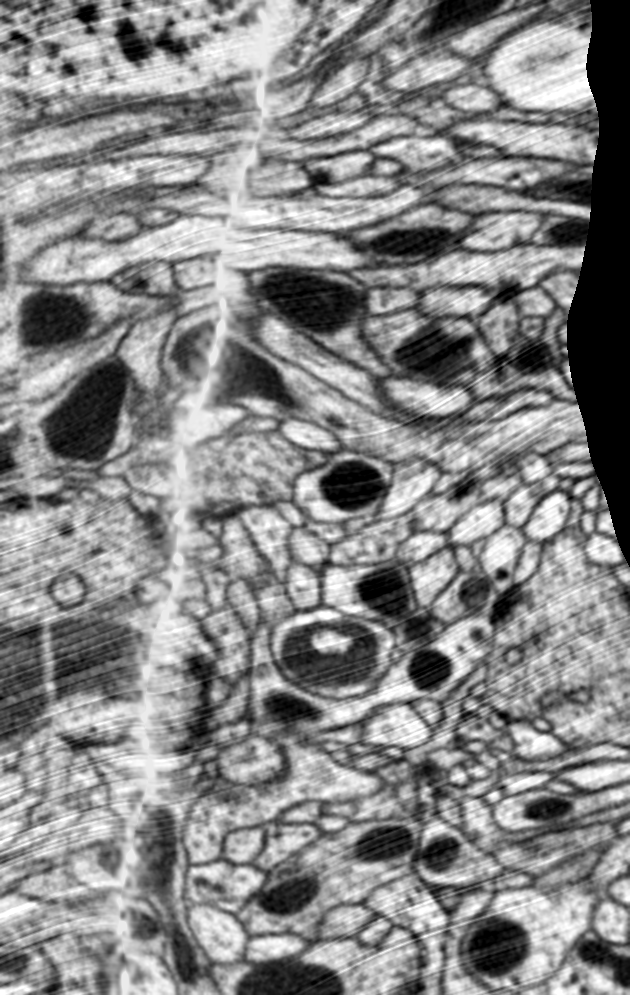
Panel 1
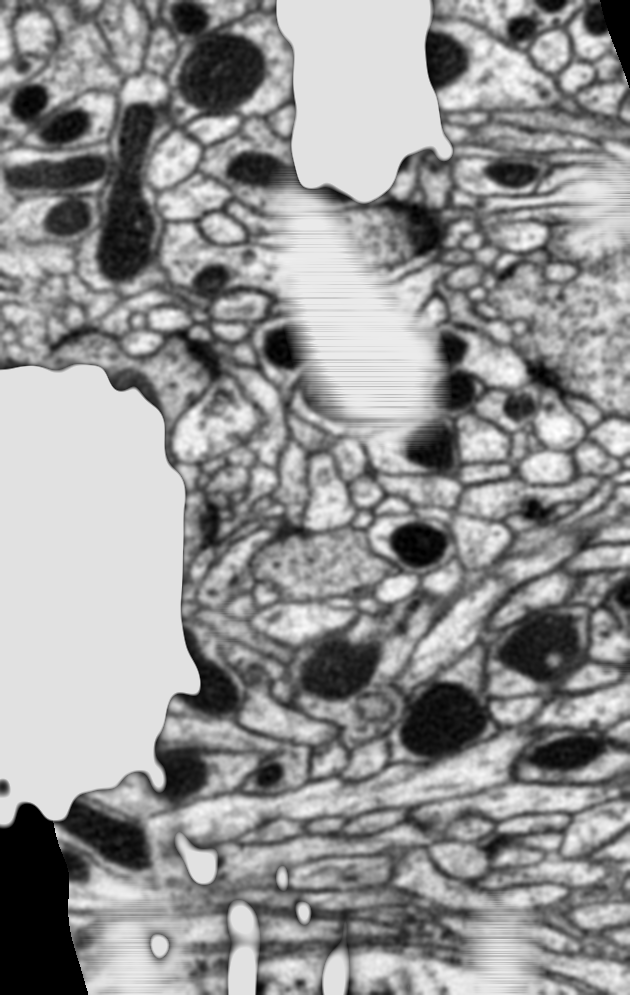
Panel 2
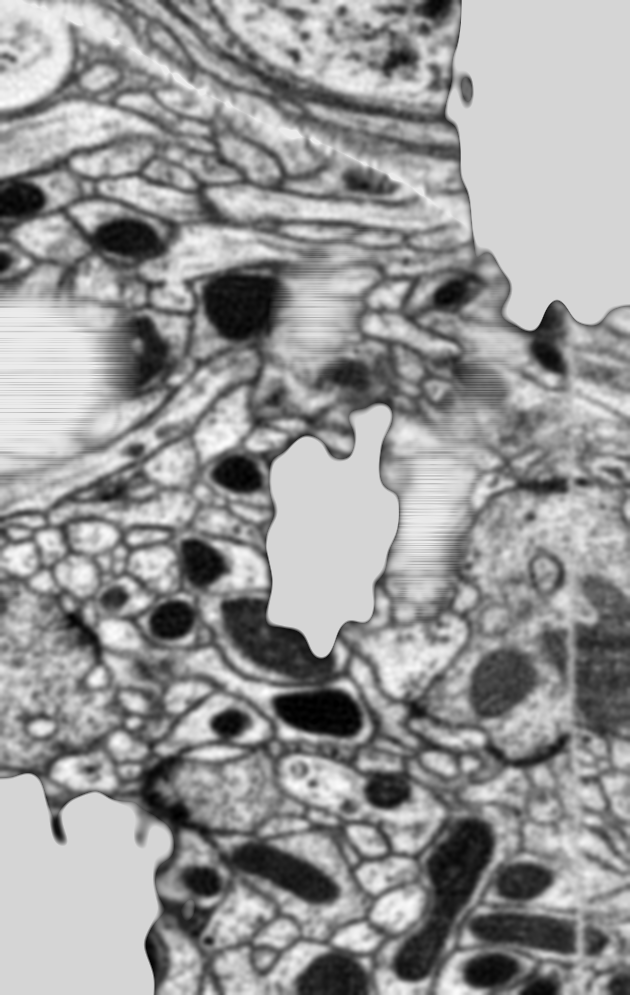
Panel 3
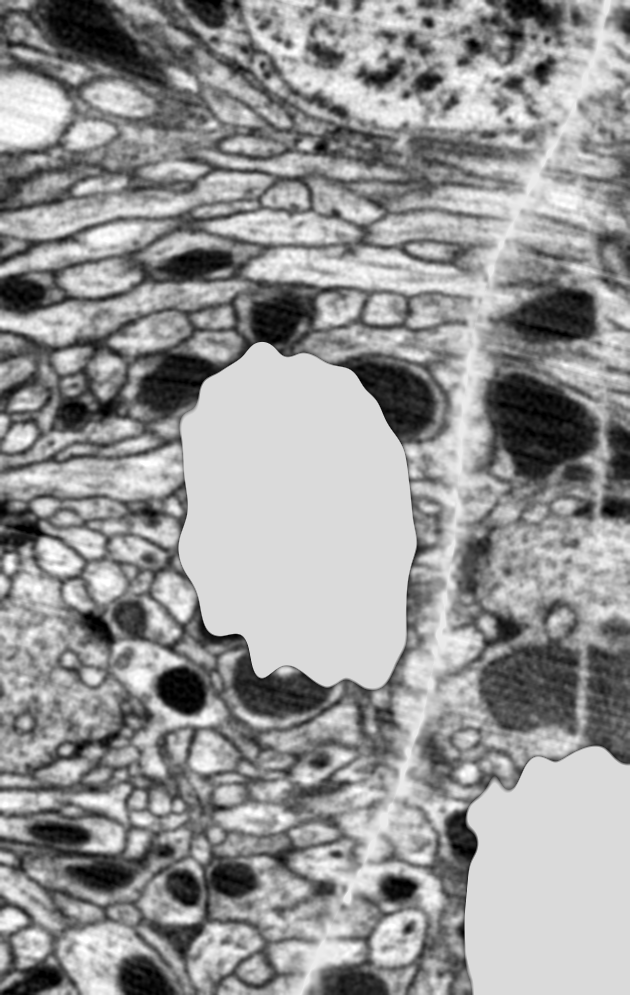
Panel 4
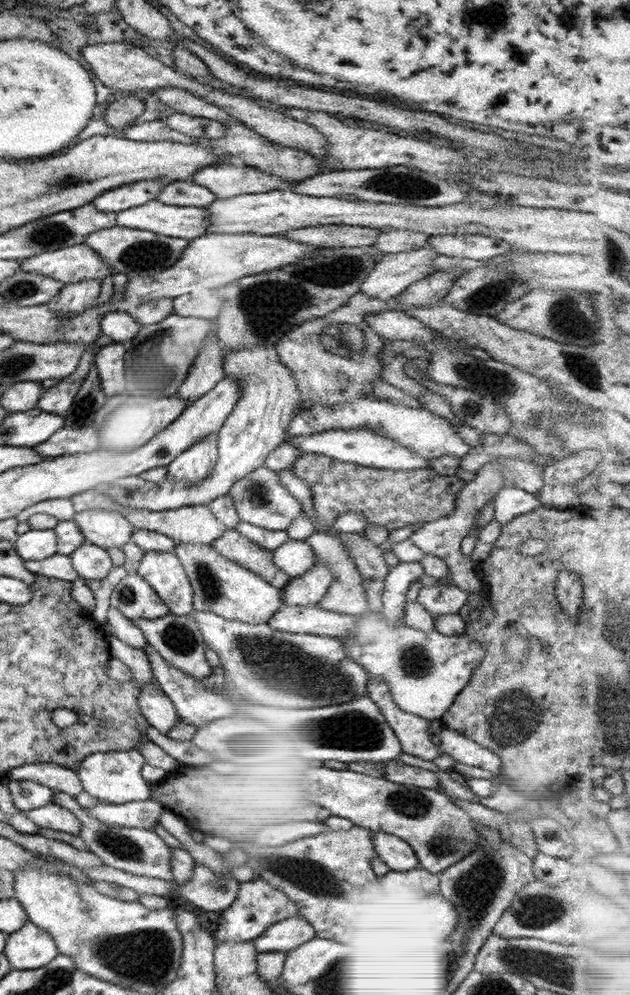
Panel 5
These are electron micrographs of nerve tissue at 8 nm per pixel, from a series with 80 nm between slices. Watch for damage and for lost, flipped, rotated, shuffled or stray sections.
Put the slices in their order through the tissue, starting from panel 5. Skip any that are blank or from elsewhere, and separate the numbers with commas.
5, 3, 2, 1, 4

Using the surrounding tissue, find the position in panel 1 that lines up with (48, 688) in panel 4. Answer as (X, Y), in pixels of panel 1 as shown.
(558, 665)

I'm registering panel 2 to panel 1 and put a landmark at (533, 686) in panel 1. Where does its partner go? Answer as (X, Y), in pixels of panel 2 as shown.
(550, 289)

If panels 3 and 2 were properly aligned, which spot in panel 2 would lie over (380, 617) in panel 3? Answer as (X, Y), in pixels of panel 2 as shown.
(268, 450)

